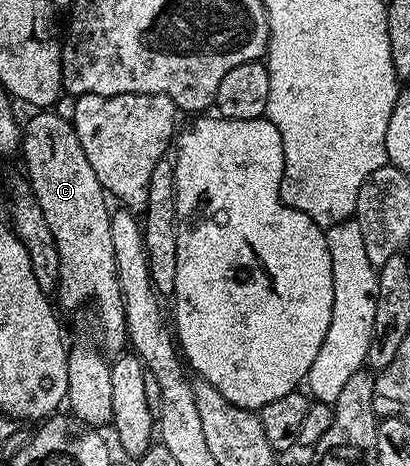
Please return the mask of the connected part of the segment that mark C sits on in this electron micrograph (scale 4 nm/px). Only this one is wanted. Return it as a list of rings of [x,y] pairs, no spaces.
[[[39,109],[27,124],[22,124],[25,179],[37,205],[41,205],[41,213],[45,213],[49,233],[53,233],[57,245],[57,257],[61,261],[58,306],[75,311],[86,303],[95,303],[102,350],[115,357],[128,346],[128,342],[125,301],[121,295],[113,236],[109,230],[112,208],[107,207],[108,196],[101,181],[97,181],[97,173],[93,173],[93,165],[89,165],[89,157],[85,157],[85,149],[81,149],[81,141],[77,141],[74,122],[55,113],[51,109]]]

